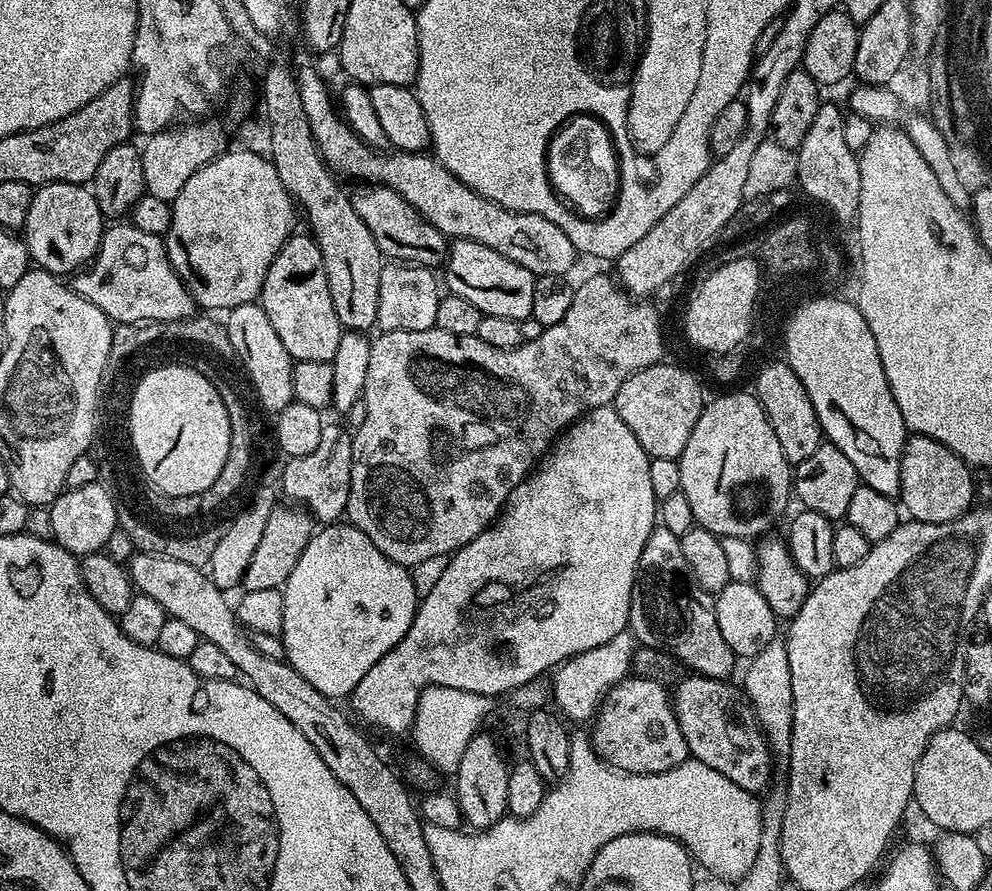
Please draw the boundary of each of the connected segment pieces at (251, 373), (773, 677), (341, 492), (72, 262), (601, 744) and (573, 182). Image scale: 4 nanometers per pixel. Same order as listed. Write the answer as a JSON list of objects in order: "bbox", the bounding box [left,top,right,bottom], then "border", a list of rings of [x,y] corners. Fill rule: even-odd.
[{"bbox":[226,303,293,414],"border":[[[259,303],[243,304],[227,313],[226,329],[234,350],[242,358],[242,368],[251,383],[251,389],[259,407],[265,408],[269,414],[281,412],[287,404],[293,403],[292,395],[292,356],[282,346],[282,338],[278,338],[274,326],[270,326],[270,318],[266,318],[266,310]]]},{"bbox":[742,638,794,757],"border":[[[777,638],[770,641],[756,656],[747,661],[748,669],[744,672],[742,691],[748,703],[756,712],[756,721],[764,734],[767,747],[773,757],[787,757],[792,749],[792,703],[794,694],[790,690],[791,658],[788,657],[789,645]]]},{"bbox":[278,423,353,522],"border":[[[325,423],[322,430],[322,438],[318,438],[318,447],[310,450],[305,456],[294,456],[287,461],[284,473],[279,473],[278,480],[282,485],[282,492],[289,496],[289,501],[303,506],[317,521],[336,522],[348,511],[348,499],[350,498],[350,474],[352,473],[352,438],[353,433],[347,432],[340,424]]]},{"bbox":[22,184,106,278],"border":[[[45,184],[35,189],[22,235],[28,241],[28,252],[32,256],[32,264],[44,269],[45,272],[51,272],[53,276],[64,278],[83,269],[91,261],[100,248],[100,240],[105,231],[106,217],[100,211],[98,202],[92,197],[91,187],[83,184]]]},{"bbox":[591,676,689,774],"border":[[[640,676],[625,678],[600,701],[591,721],[591,751],[612,768],[634,774],[658,774],[689,759],[688,743],[676,721],[676,709],[669,689]]]},{"bbox":[548,115,620,216],"border":[[[564,115],[557,125],[549,129],[548,136],[556,140],[550,152],[552,200],[556,200],[568,214],[580,206],[586,212],[594,212],[594,216],[609,216],[620,190],[618,142],[612,140],[610,126],[597,116]],[[592,164],[600,164],[604,172],[592,172]]]}]

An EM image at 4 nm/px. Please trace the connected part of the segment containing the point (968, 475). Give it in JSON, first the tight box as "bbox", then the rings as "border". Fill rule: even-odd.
{"bbox":[899,435,973,524],"border":[[[909,435],[904,441],[900,462],[899,503],[912,520],[948,524],[973,507],[972,475],[973,469],[964,463],[964,459],[942,446],[942,442],[929,436]]]}

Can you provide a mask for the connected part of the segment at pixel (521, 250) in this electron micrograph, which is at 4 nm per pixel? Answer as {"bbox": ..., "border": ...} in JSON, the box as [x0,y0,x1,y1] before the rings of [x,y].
{"bbox":[298,66,578,276],"border":[[[308,66],[308,68],[299,69],[298,83],[300,86],[300,97],[302,98],[302,106],[306,110],[306,118],[310,122],[310,130],[318,145],[320,159],[332,170],[337,177],[345,178],[344,176],[353,176],[354,179],[360,180],[356,182],[371,182],[372,184],[385,184],[388,188],[393,188],[398,194],[402,194],[406,198],[406,202],[410,202],[410,206],[414,206],[414,210],[418,210],[422,214],[422,218],[426,218],[432,223],[434,227],[440,231],[446,238],[455,238],[457,240],[473,240],[474,242],[482,242],[482,246],[490,246],[490,250],[498,250],[498,254],[502,254],[506,258],[510,258],[510,262],[518,262],[518,266],[526,266],[526,270],[530,270],[533,276],[563,276],[571,273],[572,263],[578,259],[576,247],[570,242],[570,238],[566,238],[566,234],[562,234],[562,230],[558,230],[558,226],[554,226],[554,222],[546,222],[546,218],[542,218],[538,214],[530,214],[529,212],[511,212],[509,208],[498,206],[494,202],[490,202],[486,198],[482,198],[470,186],[466,186],[454,174],[450,174],[450,170],[446,170],[440,165],[440,161],[428,154],[413,154],[410,152],[401,152],[399,150],[393,151],[391,154],[385,154],[383,151],[373,151],[368,147],[363,140],[355,135],[352,128],[347,121],[342,118],[338,111],[337,105],[334,103],[334,96],[328,93],[329,86],[326,80],[319,75],[315,67]]]}

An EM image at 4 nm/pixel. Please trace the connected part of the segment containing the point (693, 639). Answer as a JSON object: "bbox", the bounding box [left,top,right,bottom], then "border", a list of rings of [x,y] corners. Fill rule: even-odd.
{"bbox":[628,526,738,680],"border":[[[662,526],[653,528],[650,538],[646,538],[646,546],[642,546],[642,554],[638,558],[634,586],[630,594],[628,628],[643,647],[669,652],[671,656],[680,660],[685,669],[701,676],[723,680],[731,677],[732,667],[738,664],[738,657],[732,653],[730,646],[726,646],[726,638],[722,638],[722,630],[718,630],[713,593],[702,590],[702,586],[698,586],[686,562],[686,554],[682,554],[680,538],[670,534],[670,530]]]}

